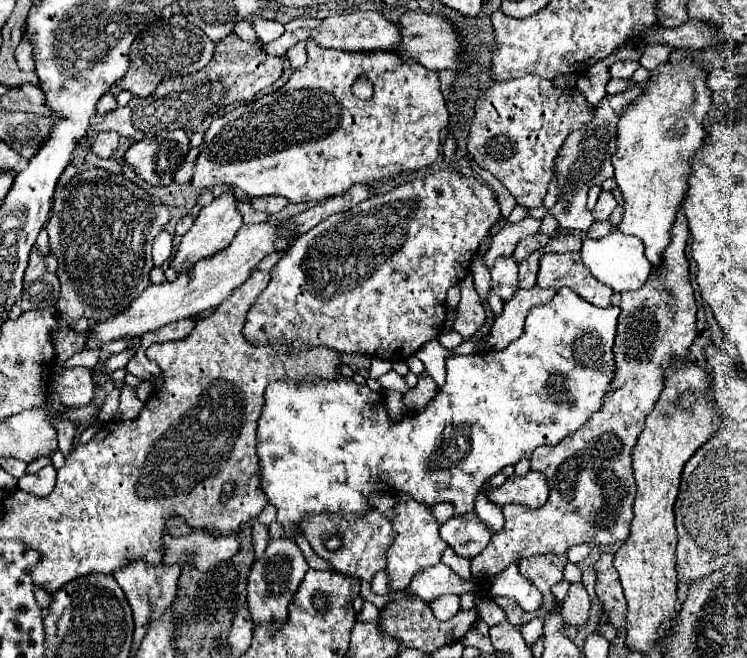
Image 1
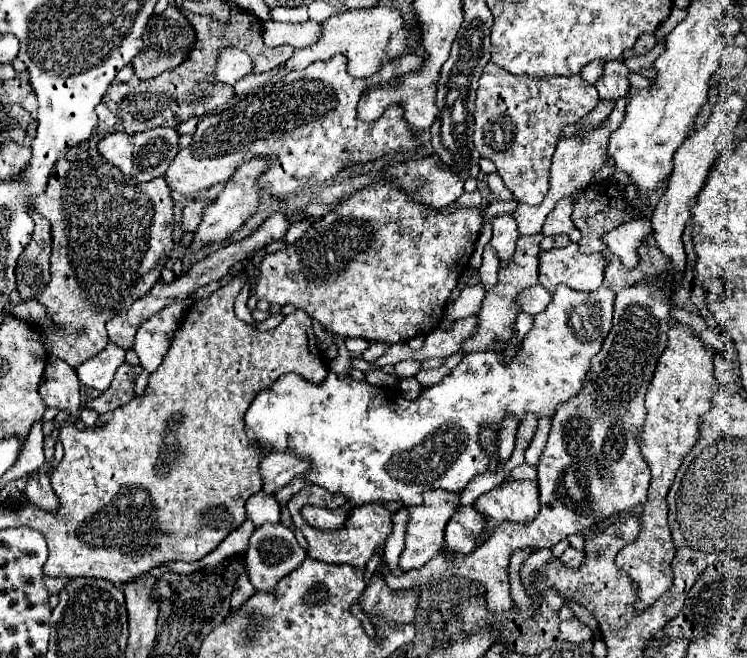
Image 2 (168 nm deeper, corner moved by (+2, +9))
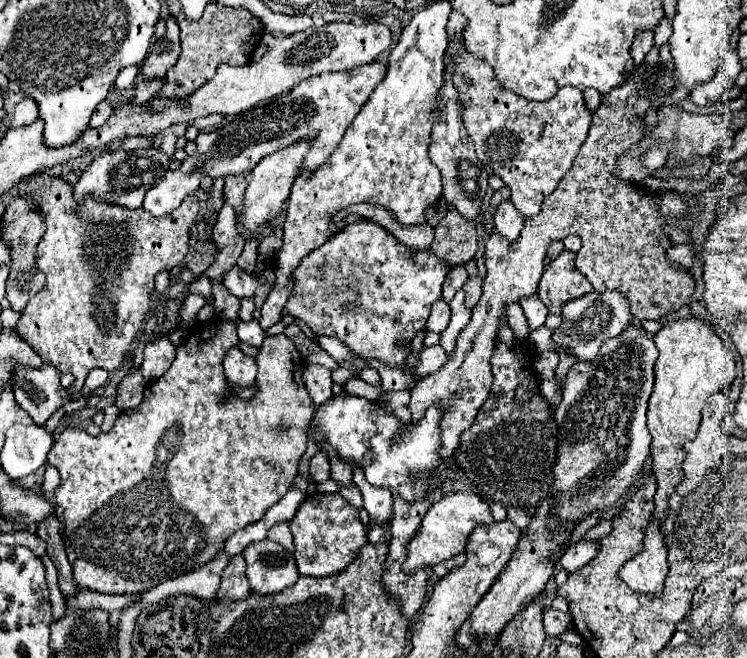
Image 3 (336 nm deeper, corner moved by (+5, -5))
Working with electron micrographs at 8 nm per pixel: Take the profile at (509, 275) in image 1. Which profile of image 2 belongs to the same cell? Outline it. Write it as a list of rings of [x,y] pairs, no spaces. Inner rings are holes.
[[[504,213],[504,215],[492,217],[492,231],[494,231],[494,235],[492,235],[490,243],[494,245],[498,259],[510,261],[514,245],[516,245],[516,239],[520,235],[512,213]]]

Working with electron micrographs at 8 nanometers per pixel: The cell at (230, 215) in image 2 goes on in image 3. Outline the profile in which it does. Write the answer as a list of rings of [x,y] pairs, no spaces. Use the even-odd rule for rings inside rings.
[[[299,141],[299,143],[289,145],[269,157],[263,157],[253,167],[253,171],[249,171],[249,185],[245,189],[245,199],[243,199],[241,211],[237,213],[237,221],[251,235],[259,235],[263,231],[265,223],[269,223],[281,211],[281,205],[289,197],[289,189],[291,189],[293,181],[299,177],[299,167],[301,167],[301,161],[303,161],[307,149],[309,149],[309,143]]]

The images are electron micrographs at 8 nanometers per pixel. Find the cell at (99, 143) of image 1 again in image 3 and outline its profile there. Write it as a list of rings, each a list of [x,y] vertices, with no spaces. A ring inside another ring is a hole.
[[[105,99],[105,101],[101,101],[97,107],[95,107],[95,111],[93,111],[93,115],[91,115],[91,121],[89,121],[89,127],[93,127],[93,129],[97,129],[97,127],[101,127],[101,125],[105,125],[105,121],[111,117],[111,113],[113,113],[113,109],[111,109],[111,105],[109,105],[109,101]]]

